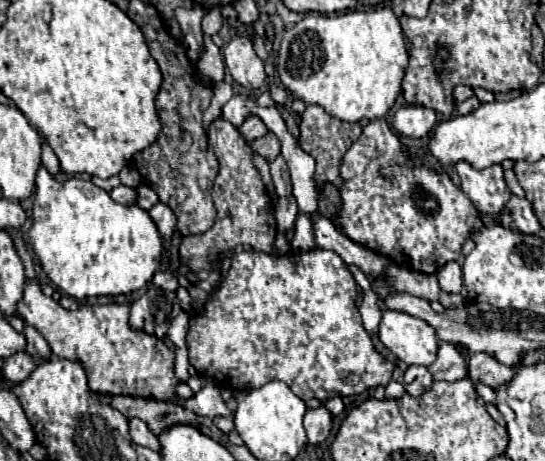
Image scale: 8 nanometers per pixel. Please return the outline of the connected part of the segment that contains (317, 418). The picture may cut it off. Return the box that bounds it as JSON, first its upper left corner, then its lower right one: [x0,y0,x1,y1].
[304,406,332,444]

